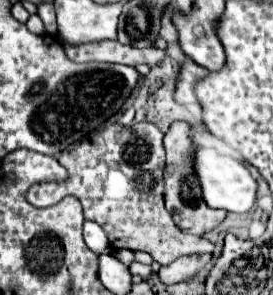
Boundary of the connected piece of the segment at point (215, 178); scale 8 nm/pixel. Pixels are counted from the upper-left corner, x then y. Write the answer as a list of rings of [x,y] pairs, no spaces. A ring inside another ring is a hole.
[[[193,147],[193,173],[197,175],[201,195],[205,203],[211,209],[225,209],[233,213],[247,213],[255,203],[255,191],[257,183],[247,171],[243,163],[233,159],[231,155],[219,153],[217,149],[205,149],[205,147]]]

